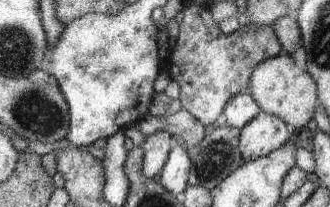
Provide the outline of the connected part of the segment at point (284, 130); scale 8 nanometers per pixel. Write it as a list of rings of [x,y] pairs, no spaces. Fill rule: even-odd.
[[[261,111],[241,129],[240,147],[243,158],[252,161],[276,151],[293,136],[293,126],[281,117]]]

